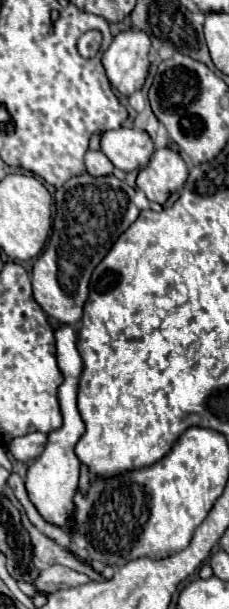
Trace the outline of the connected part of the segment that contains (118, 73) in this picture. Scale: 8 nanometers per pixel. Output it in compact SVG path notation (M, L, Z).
M129 29L113 37L113 43L103 55L103 67L111 87L117 89L121 97L129 97L131 93L139 91L145 85L145 79L149 73L149 49L151 49L151 41L143 31Z

